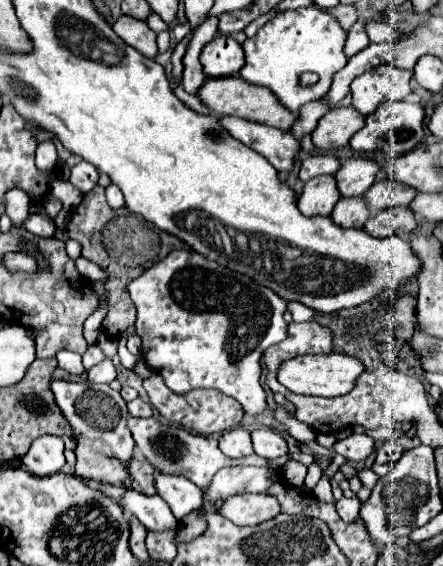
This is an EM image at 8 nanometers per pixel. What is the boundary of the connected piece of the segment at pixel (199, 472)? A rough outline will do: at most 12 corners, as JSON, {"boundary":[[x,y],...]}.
{"boundary":[[128,418],[146,460],[200,488],[224,466],[270,466],[228,458],[214,436],[156,418]]}

